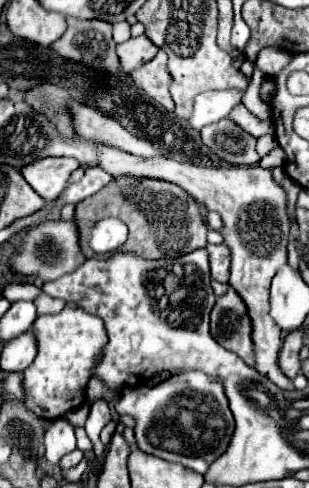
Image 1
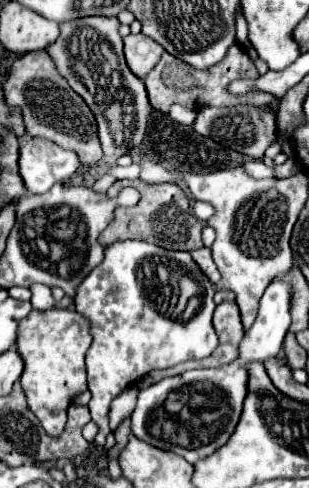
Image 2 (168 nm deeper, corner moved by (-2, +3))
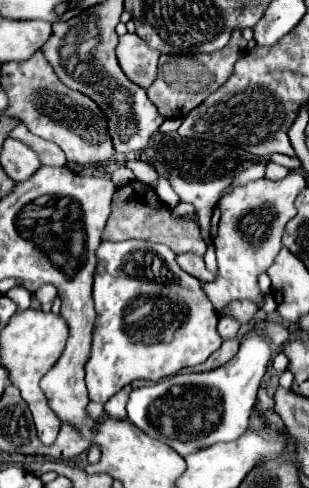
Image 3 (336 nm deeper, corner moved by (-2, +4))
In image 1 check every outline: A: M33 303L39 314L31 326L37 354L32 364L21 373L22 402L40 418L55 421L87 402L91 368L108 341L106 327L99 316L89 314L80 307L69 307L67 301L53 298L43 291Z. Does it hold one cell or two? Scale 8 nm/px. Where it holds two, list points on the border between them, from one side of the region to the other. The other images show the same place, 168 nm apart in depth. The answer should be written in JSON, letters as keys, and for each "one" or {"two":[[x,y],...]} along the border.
{"A":{"two":[[66,305],[56,313],[39,315]]}}

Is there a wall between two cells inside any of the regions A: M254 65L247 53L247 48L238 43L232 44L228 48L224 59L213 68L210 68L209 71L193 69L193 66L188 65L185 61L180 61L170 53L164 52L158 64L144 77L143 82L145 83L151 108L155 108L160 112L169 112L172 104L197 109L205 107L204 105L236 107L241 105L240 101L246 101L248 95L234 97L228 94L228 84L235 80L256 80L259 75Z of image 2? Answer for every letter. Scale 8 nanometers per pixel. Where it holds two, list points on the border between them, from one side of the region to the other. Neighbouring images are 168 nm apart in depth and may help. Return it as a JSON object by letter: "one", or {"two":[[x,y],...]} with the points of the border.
{"A":"one"}

